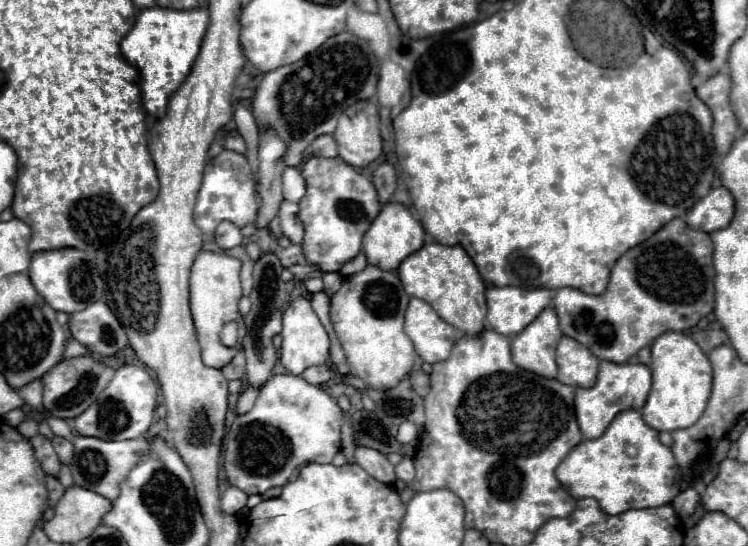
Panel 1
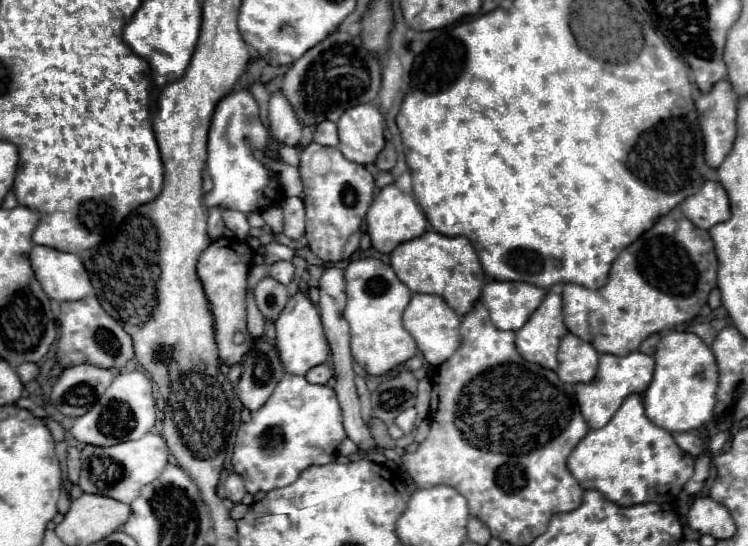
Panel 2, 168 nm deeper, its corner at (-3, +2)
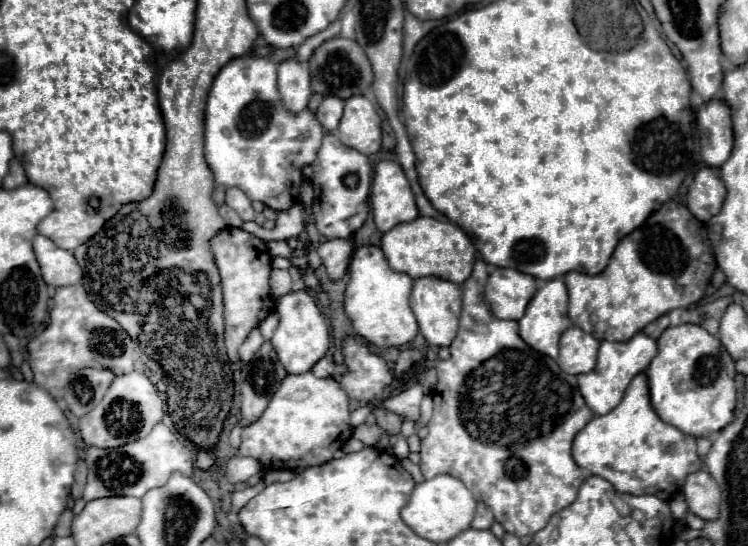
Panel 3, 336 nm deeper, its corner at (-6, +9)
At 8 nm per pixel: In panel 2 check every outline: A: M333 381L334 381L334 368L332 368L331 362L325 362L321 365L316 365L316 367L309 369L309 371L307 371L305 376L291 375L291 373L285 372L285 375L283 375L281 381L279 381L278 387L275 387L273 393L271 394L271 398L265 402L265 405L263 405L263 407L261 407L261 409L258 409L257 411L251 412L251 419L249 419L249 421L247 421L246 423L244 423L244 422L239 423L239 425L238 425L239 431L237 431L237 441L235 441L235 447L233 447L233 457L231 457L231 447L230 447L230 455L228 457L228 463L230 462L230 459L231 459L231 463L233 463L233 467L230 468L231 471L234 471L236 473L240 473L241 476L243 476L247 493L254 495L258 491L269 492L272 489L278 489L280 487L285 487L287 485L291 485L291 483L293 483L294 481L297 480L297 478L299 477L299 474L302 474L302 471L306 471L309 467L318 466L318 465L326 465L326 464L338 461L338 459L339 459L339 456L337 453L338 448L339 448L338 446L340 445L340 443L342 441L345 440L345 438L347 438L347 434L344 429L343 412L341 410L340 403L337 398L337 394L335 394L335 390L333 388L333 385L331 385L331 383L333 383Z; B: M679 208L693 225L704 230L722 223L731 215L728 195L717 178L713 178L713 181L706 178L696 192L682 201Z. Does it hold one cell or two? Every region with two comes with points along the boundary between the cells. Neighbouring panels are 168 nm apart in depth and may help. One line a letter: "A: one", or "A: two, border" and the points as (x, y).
A: two, border (304, 378), (313, 383), (330, 385)
B: one

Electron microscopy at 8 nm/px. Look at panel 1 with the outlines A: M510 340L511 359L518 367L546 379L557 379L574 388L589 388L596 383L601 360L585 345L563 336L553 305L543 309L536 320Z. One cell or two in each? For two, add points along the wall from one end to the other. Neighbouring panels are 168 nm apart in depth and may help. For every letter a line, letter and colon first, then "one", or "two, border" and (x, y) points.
A: two, border (562, 335), (555, 347), (557, 378)

